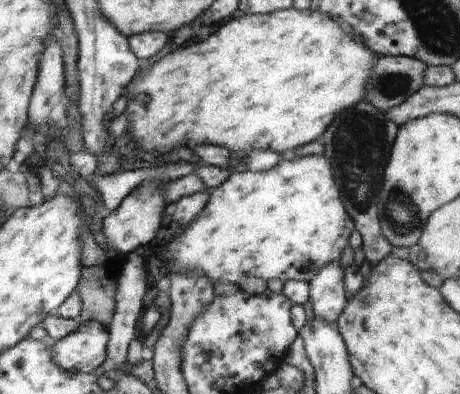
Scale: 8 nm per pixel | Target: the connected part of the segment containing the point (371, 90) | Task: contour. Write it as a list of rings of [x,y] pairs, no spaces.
[[[379,55],[366,86],[366,101],[388,112],[408,100],[424,85],[427,65],[415,57]]]

